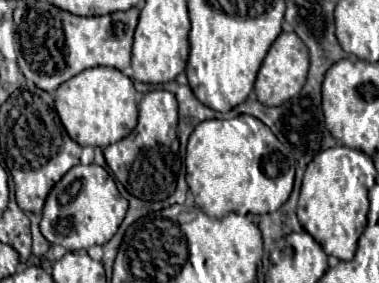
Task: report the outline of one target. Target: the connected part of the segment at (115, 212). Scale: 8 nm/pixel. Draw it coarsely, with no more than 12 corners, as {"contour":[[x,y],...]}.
{"contour":[[102,166],[50,190],[40,232],[66,250],[106,244],[128,202]]}

